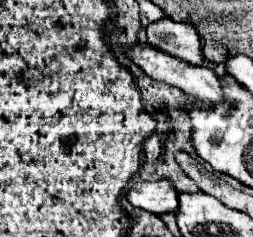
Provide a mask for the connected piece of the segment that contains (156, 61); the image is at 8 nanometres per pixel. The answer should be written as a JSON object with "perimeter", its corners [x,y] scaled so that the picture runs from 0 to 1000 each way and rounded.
{"perimeter":[[[549,177],[518,219],[510,219],[518,253],[565,287],[565,304],[581,321],[597,321],[621,346],[652,346],[668,363],[692,363],[708,380],[723,380],[747,405],[771,405],[787,422],[834,422],[834,430],[866,430],[881,422],[881,354],[858,329],[858,312],[818,287],[818,278],[763,278],[763,270],[731,270],[723,253],[692,253],[684,236],[652,236],[652,219],[621,219],[621,203],[589,203],[589,186]]]}

